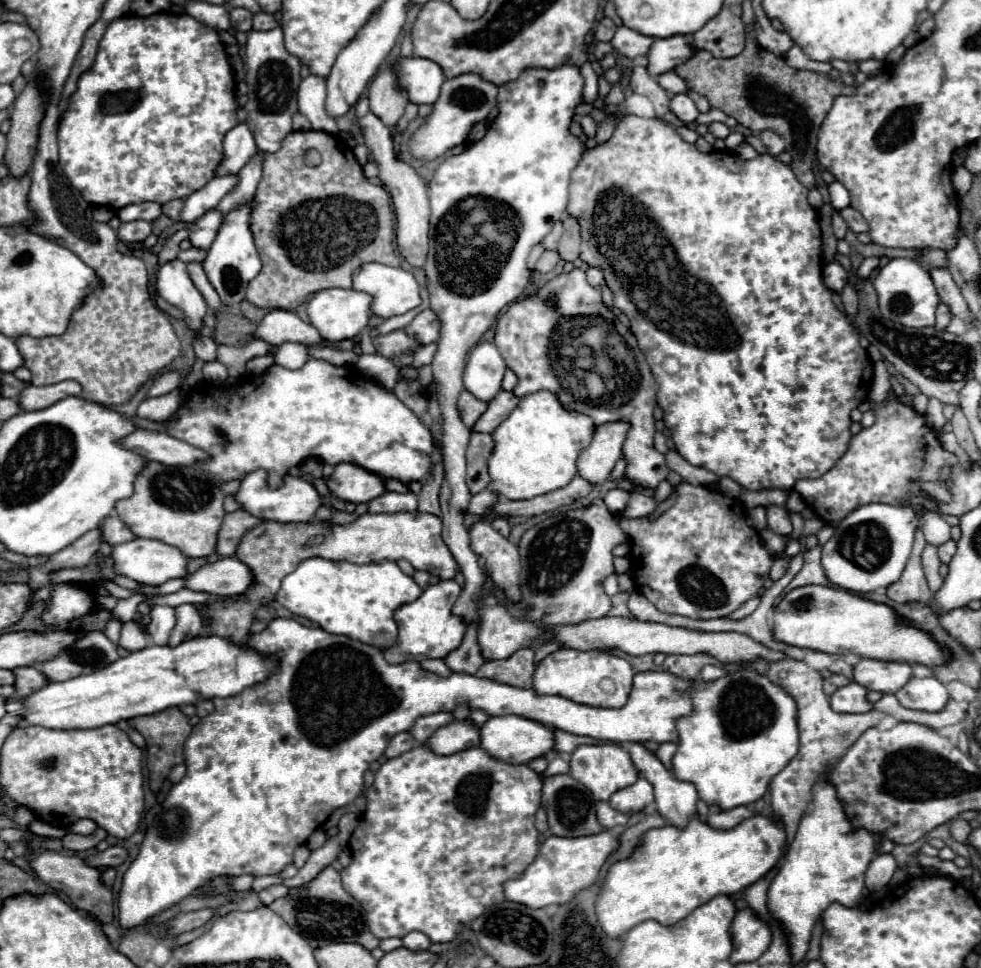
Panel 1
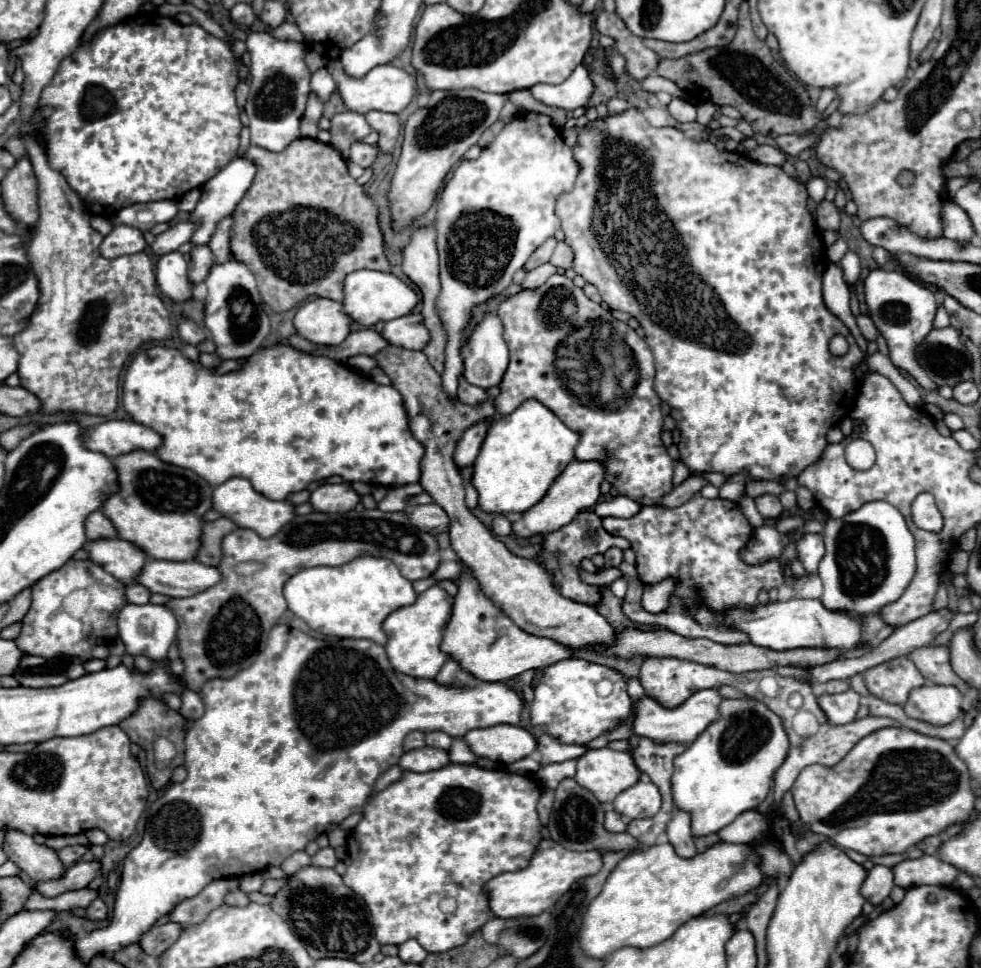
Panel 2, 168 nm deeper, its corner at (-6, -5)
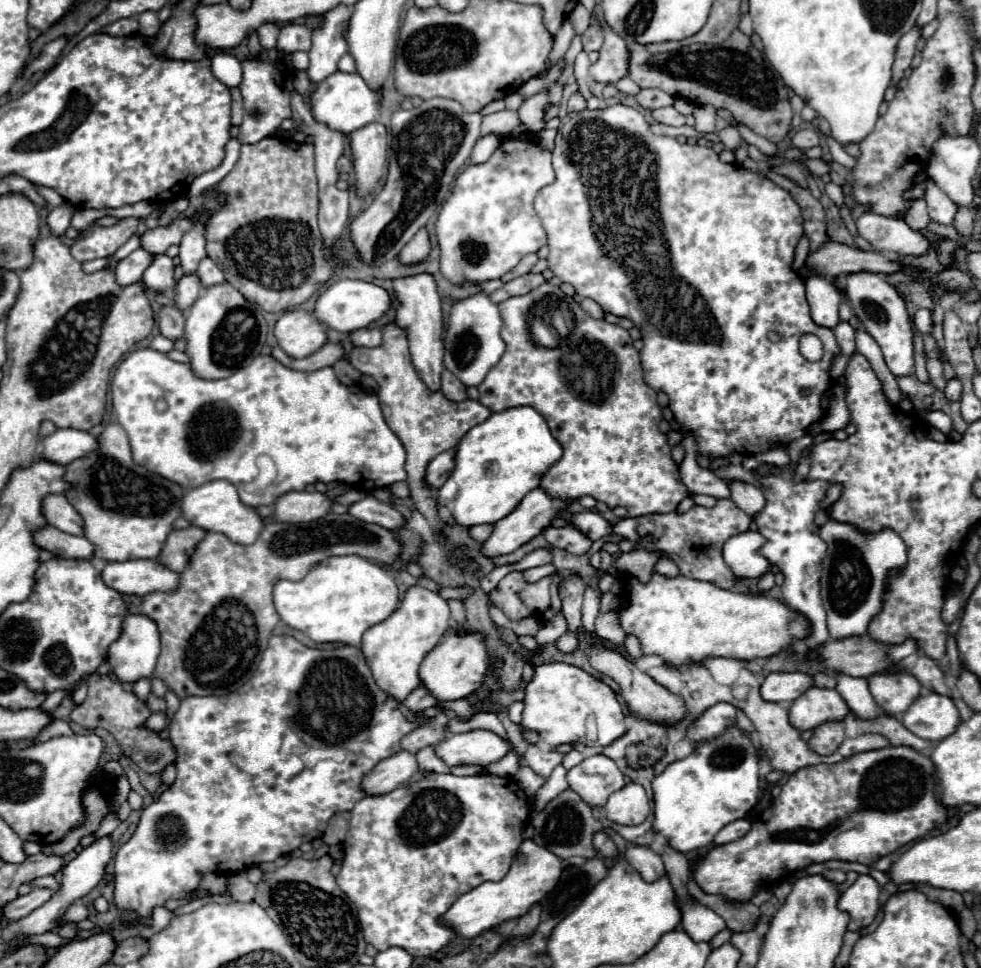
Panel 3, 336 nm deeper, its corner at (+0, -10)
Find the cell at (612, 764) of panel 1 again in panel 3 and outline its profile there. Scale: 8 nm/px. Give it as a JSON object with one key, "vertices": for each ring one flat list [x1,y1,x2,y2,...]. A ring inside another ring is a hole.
{"vertices":[[605,755,583,759,577,767,567,771,569,787,591,807,603,807,611,793,625,785,625,775,615,761]]}

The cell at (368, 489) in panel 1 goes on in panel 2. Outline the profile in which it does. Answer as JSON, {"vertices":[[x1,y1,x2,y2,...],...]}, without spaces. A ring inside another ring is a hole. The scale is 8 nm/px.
{"vertices":[[349,482,323,484,311,494,309,502,313,504,313,508,317,512,347,514,349,510,353,510,361,502,361,496,353,490,353,486]]}

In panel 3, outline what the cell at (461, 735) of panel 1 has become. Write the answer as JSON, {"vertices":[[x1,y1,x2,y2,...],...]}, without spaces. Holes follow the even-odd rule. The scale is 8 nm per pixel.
{"vertices":[[401,751,397,755,391,755,389,759,383,759,383,763,377,763,375,771,371,771,371,775,363,777,361,789,367,795,391,793,399,785,407,783,415,769,417,769,415,757,407,751]]}

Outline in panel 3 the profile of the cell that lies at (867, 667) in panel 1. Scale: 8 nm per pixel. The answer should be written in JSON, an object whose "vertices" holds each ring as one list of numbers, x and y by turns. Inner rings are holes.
{"vertices":[[905,669,899,673,877,673,867,681,871,695,889,715,903,713,919,697,921,691,921,683]]}

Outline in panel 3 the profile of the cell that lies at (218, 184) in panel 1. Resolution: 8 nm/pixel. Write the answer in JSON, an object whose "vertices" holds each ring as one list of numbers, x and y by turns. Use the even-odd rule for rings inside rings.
{"vertices":[[143,249,133,251,129,257,121,259,119,265,115,267,115,281,121,287,127,287,131,283,139,283,143,277,143,271,149,267,151,259,153,259,153,255]]}

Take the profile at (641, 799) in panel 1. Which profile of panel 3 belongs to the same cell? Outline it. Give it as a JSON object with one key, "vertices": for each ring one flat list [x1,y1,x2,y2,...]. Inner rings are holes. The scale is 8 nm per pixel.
{"vertices":[[627,783,609,797,603,809,611,823,639,825,649,815,649,797,639,783]]}

